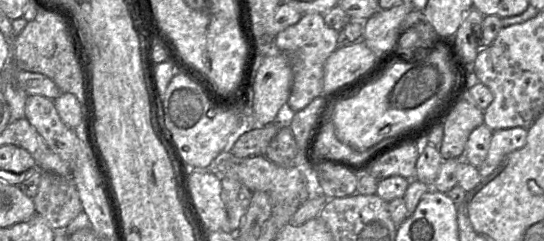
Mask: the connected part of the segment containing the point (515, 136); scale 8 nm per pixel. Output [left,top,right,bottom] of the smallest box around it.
[478,127,528,178]

